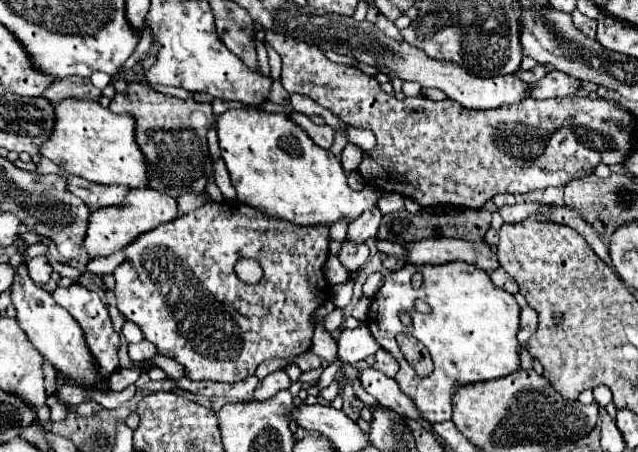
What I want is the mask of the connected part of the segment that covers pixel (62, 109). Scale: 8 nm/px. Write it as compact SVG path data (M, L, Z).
M67 99L55 105L55 131L41 147L41 155L57 163L65 173L99 185L147 187L147 159L135 141L135 119L117 115L95 101Z

